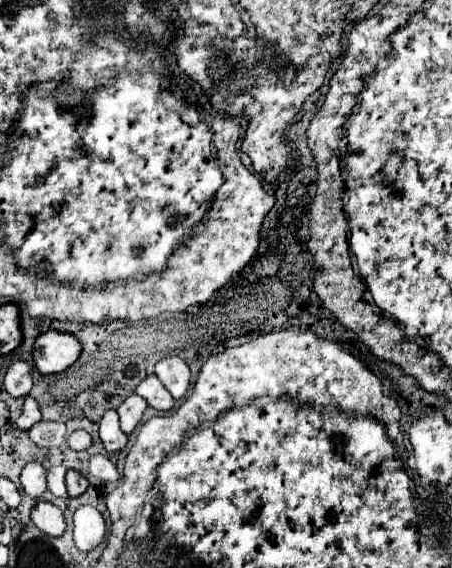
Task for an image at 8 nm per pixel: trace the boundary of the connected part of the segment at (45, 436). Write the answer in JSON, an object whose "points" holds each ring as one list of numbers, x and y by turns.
{"points":[[40,421,28,431,28,435,38,447,44,447,44,449,60,447,66,439,66,425,56,421]]}

